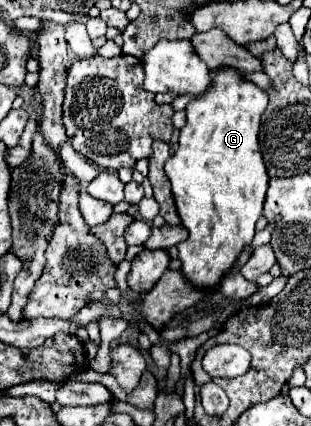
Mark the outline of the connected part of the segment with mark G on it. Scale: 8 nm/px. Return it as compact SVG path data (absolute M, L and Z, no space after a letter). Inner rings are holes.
M220 68L220 70L216 72L214 80L212 80L210 90L208 90L202 98L190 102L190 106L186 108L186 118L188 118L188 122L186 122L186 126L180 130L178 150L176 150L176 154L164 164L164 172L166 172L166 176L168 176L170 184L172 184L172 196L174 196L174 202L176 202L176 212L178 212L178 216L180 216L180 224L188 230L188 240L184 240L184 242L180 242L180 244L176 246L176 248L178 248L178 258L180 258L180 262L182 262L180 272L182 272L182 276L186 276L186 280L188 280L194 288L198 288L198 290L218 290L220 280L224 278L224 274L236 264L236 260L238 260L238 256L242 254L242 250L244 250L246 246L250 246L250 242L252 242L252 238L254 238L254 224L256 224L256 220L262 216L262 204L264 204L264 196L266 196L266 188L268 188L268 172L266 172L266 168L264 168L264 160L262 160L260 146L258 146L260 116L262 116L262 112L266 110L266 104L268 104L268 96L266 96L264 90L260 90L260 88L258 88L256 84L252 84L252 82L246 82L246 80L242 78L242 74L234 72L234 68Z

